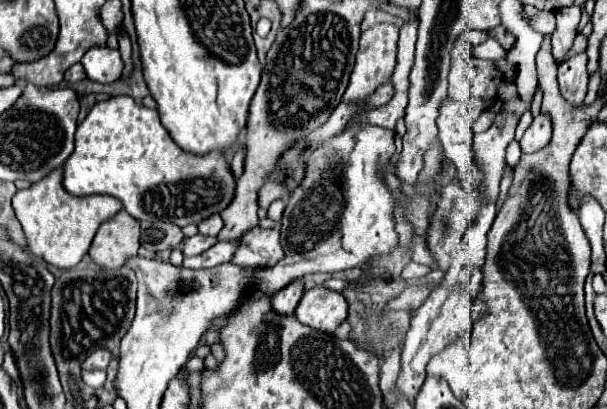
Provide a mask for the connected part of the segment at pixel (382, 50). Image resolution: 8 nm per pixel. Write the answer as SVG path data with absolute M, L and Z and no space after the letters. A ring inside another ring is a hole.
M377 24L377 26L369 28L367 32L361 34L357 64L353 68L351 82L349 82L347 92L343 96L345 102L363 100L369 94L373 94L379 84L385 84L385 82L391 80L391 74L393 74L393 68L395 68L395 56L397 56L397 38L399 38L399 28L393 26L393 24Z

